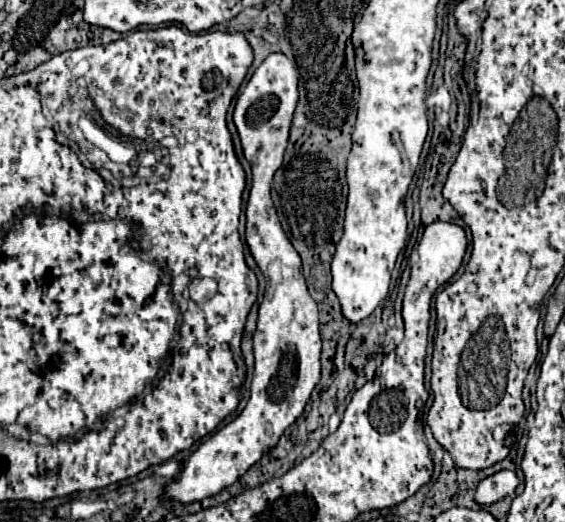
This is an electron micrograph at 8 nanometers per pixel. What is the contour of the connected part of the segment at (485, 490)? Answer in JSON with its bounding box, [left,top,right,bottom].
[475,471,519,505]

